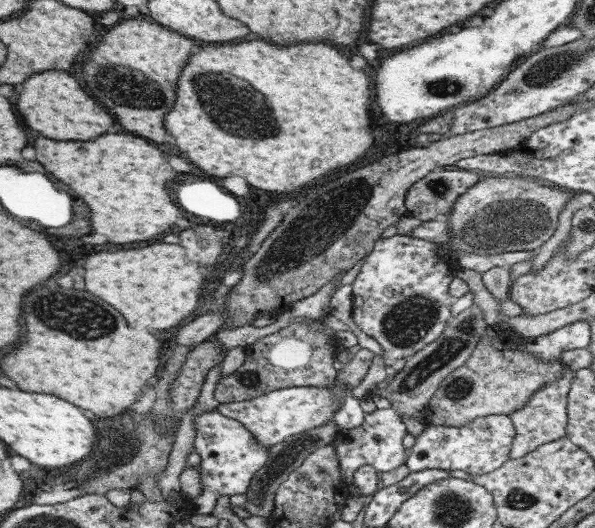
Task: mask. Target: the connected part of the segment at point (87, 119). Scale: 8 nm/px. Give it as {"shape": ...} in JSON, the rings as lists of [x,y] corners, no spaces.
{"shape":[[[44,71],[32,75],[22,83],[22,91],[16,99],[16,111],[22,115],[22,121],[34,129],[42,131],[42,137],[58,139],[58,141],[90,141],[98,135],[104,135],[114,127],[114,117],[106,113],[68,73],[60,71]]]}

